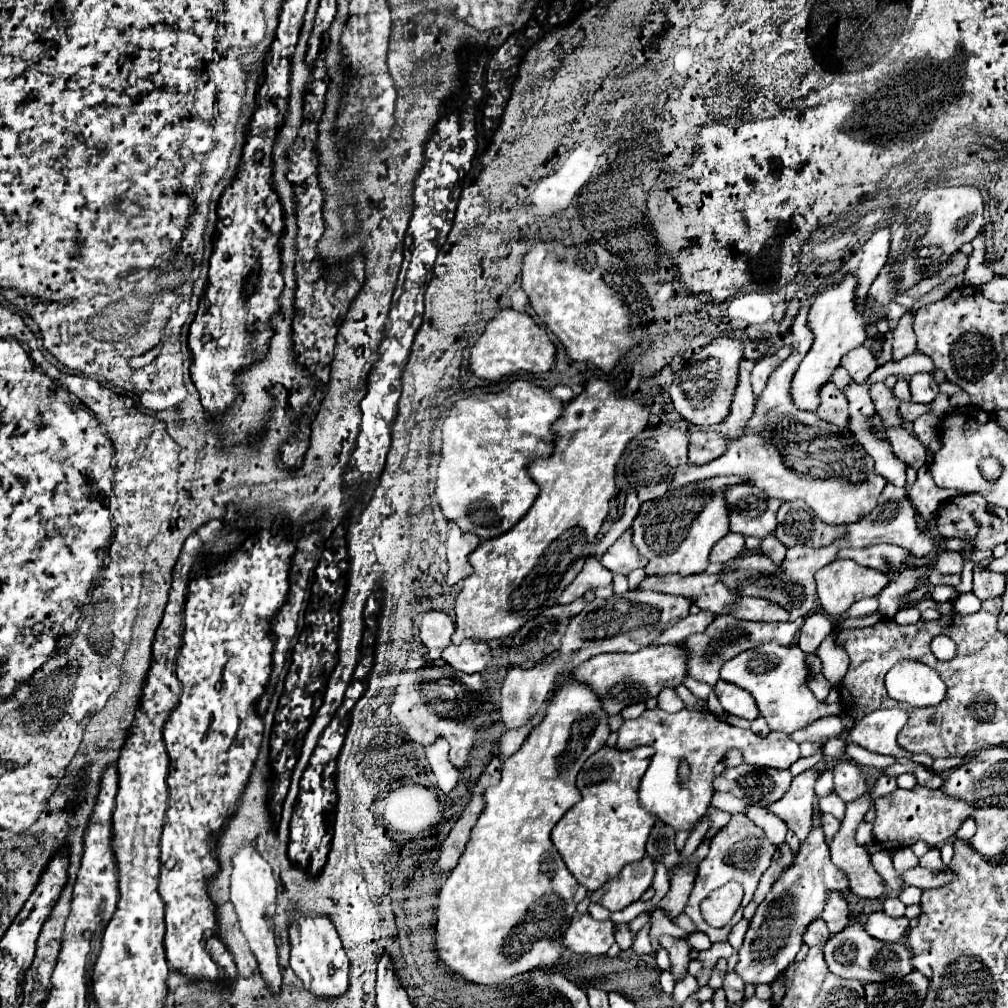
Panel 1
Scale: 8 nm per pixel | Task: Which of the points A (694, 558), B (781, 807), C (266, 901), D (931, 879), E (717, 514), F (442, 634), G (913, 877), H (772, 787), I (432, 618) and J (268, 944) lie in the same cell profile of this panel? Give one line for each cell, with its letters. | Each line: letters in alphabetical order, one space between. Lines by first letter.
A E
B
C J
D G
F I
H

